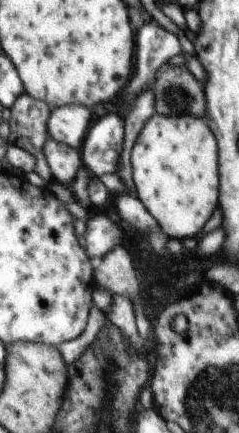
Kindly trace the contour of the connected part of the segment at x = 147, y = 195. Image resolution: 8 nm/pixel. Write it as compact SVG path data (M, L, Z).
M156 113L152 118L149 118L146 121L146 124L144 124L138 135L137 141L132 147L131 165L133 170L133 181L135 184L134 196L142 201L142 204L148 209L148 212L158 221L165 239L176 238L181 240L184 238L196 238L198 232L202 230L202 226L210 220L212 212L214 212L216 206L218 206L218 146L216 146L216 138L214 138L214 134L212 134L208 122L206 122L204 118L190 116L190 113L182 114L180 116Z

